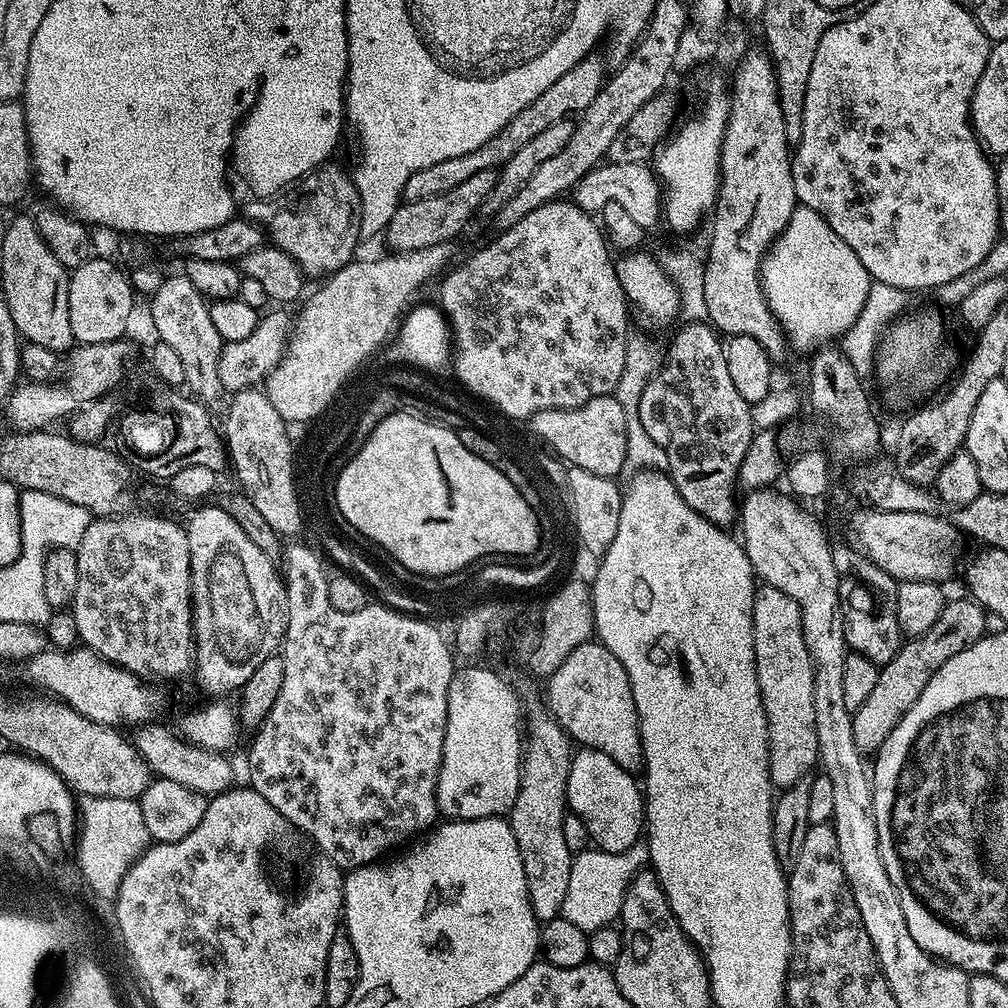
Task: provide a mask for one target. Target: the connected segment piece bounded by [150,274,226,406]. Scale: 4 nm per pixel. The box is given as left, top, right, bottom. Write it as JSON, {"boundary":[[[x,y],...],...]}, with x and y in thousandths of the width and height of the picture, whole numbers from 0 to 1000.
{"boundary":[[[182,272],[164,273],[154,293],[149,296],[151,302],[151,321],[155,324],[158,340],[171,344],[181,355],[181,364],[185,366],[183,381],[189,392],[203,403],[210,403],[220,393],[218,380],[218,349],[223,337],[216,331],[212,319],[208,319],[207,299],[201,290],[197,290]]]}

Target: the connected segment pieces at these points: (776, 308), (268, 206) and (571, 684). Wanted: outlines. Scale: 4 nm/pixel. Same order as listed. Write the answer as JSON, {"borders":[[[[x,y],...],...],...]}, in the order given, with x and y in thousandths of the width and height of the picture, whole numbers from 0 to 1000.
{"borders":[[[[792,204],[774,235],[766,241],[762,251],[758,253],[758,261],[754,264],[754,280],[758,283],[758,295],[778,328],[778,335],[787,346],[805,351],[826,339],[832,338],[843,327],[866,284],[866,276],[855,264],[855,259],[831,232],[827,232],[827,224],[815,216],[808,208]]],[[[318,165],[313,171],[307,171],[305,175],[294,180],[279,194],[271,198],[250,198],[243,204],[241,213],[262,227],[265,237],[273,245],[280,247],[288,256],[298,261],[303,275],[317,274],[324,276],[336,266],[348,262],[354,253],[353,245],[359,241],[357,232],[357,193],[353,190],[353,185],[349,182],[349,176],[344,170],[337,167],[325,167]]],[[[584,637],[565,645],[543,672],[542,679],[544,684],[540,687],[540,694],[544,697],[543,705],[572,739],[605,748],[605,752],[622,766],[631,768],[638,763],[635,713],[629,700],[625,673],[617,657],[605,649],[600,639]]]]}

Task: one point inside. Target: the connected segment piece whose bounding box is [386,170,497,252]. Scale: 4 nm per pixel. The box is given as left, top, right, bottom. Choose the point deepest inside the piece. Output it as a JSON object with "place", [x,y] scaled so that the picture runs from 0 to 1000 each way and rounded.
{"place":[415,222]}

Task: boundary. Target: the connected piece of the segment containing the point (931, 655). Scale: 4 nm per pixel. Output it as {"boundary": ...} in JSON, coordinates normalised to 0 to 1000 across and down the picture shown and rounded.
{"boundary":[[[941,594],[923,625],[919,625],[919,629],[898,634],[891,649],[887,649],[887,653],[874,662],[871,678],[867,680],[863,692],[859,692],[859,696],[855,696],[855,700],[851,700],[851,704],[845,708],[847,740],[853,747],[865,748],[874,742],[883,730],[883,724],[891,720],[899,704],[911,696],[915,685],[919,685],[919,677],[923,677],[923,673],[927,673],[927,669],[931,669],[931,665],[935,665],[935,661],[938,661],[946,649],[958,645],[977,631],[980,607],[967,595],[955,594]]]}

